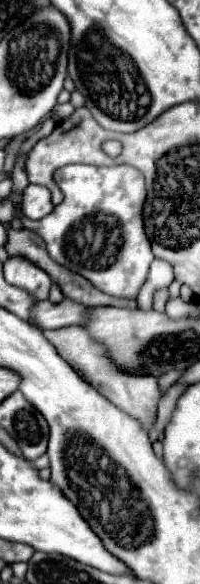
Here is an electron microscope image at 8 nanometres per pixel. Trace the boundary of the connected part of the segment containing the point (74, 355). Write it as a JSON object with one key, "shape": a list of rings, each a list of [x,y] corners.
{"shape":[[[63,327],[57,331],[49,331],[45,335],[59,349],[61,357],[67,359],[69,365],[83,371],[89,377],[91,385],[101,395],[105,395],[119,409],[123,409],[125,413],[129,413],[131,417],[141,421],[145,427],[149,427],[153,423],[153,419],[157,415],[157,401],[163,395],[157,387],[157,377],[125,377],[125,373],[117,373],[117,369],[113,369],[113,365],[109,365],[109,361],[105,361],[105,349],[101,349],[101,345],[97,345],[81,327]]]}

